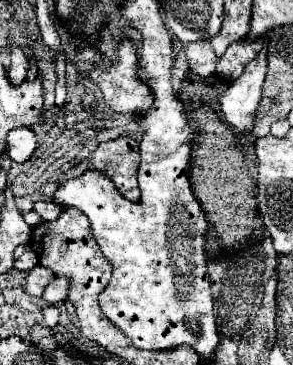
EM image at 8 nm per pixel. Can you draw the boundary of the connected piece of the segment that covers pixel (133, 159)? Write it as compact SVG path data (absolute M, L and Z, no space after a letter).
M119 137L115 141L99 143L97 151L73 167L69 173L61 175L61 181L83 175L87 169L101 171L129 201L139 201L139 185L137 185L137 169L139 169L139 145L131 137Z

